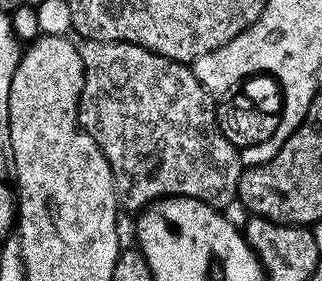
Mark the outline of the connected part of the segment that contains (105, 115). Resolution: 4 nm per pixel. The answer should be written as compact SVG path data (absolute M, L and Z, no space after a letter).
M108 42L82 45L83 68L87 77L83 83L83 97L79 100L79 126L102 148L115 175L115 188L124 209L142 213L158 200L184 196L216 210L227 210L239 199L239 183L245 171L240 149L234 148L221 134L215 117L216 101L211 93L197 82L188 65L178 64L158 56L148 48L136 44Z

